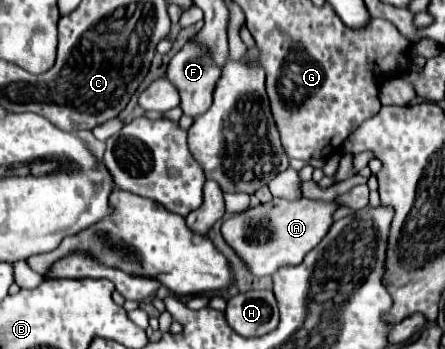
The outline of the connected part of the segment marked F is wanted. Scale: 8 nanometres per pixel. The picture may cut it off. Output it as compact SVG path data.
M188 41L184 45L184 49L180 53L176 53L174 59L170 61L166 77L172 81L172 85L176 85L178 93L180 93L182 113L196 119L202 113L206 113L212 105L212 91L214 91L216 81L220 77L220 67L214 65L210 53L204 47L196 47L196 45L192 45L192 41Z

